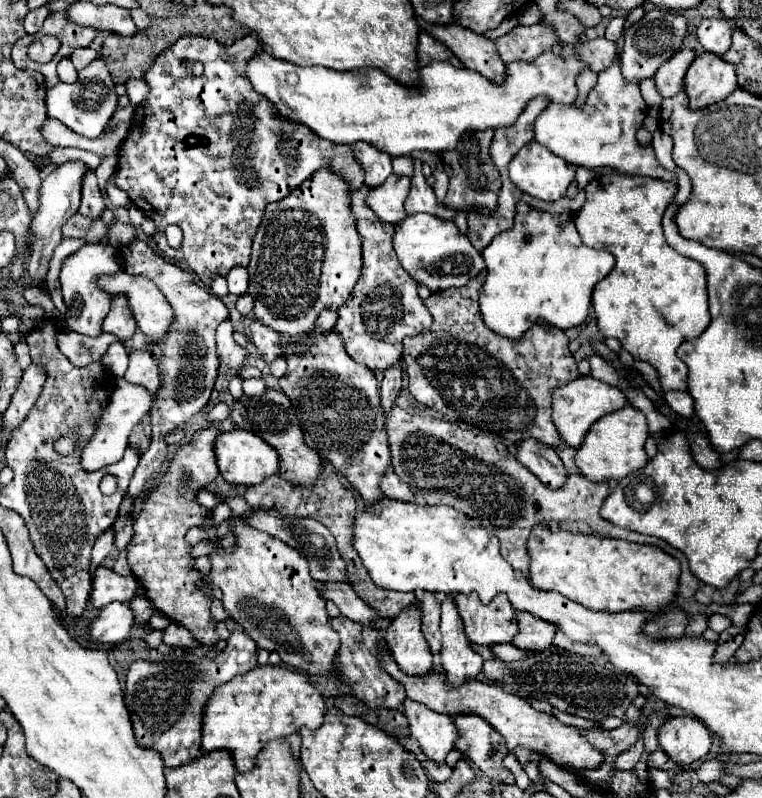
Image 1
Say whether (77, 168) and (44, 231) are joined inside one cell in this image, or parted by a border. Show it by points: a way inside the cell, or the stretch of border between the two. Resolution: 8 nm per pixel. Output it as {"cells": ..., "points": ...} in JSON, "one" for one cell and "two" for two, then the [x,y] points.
{"cells":"one","points":[[44,224]]}

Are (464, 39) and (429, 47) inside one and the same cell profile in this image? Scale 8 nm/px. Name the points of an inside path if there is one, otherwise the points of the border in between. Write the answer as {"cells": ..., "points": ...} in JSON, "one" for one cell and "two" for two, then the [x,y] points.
{"cells":"two","points":[[422,31],[427,31],[433,38],[440,40],[445,46],[448,46],[449,50],[464,64],[464,67]]}

